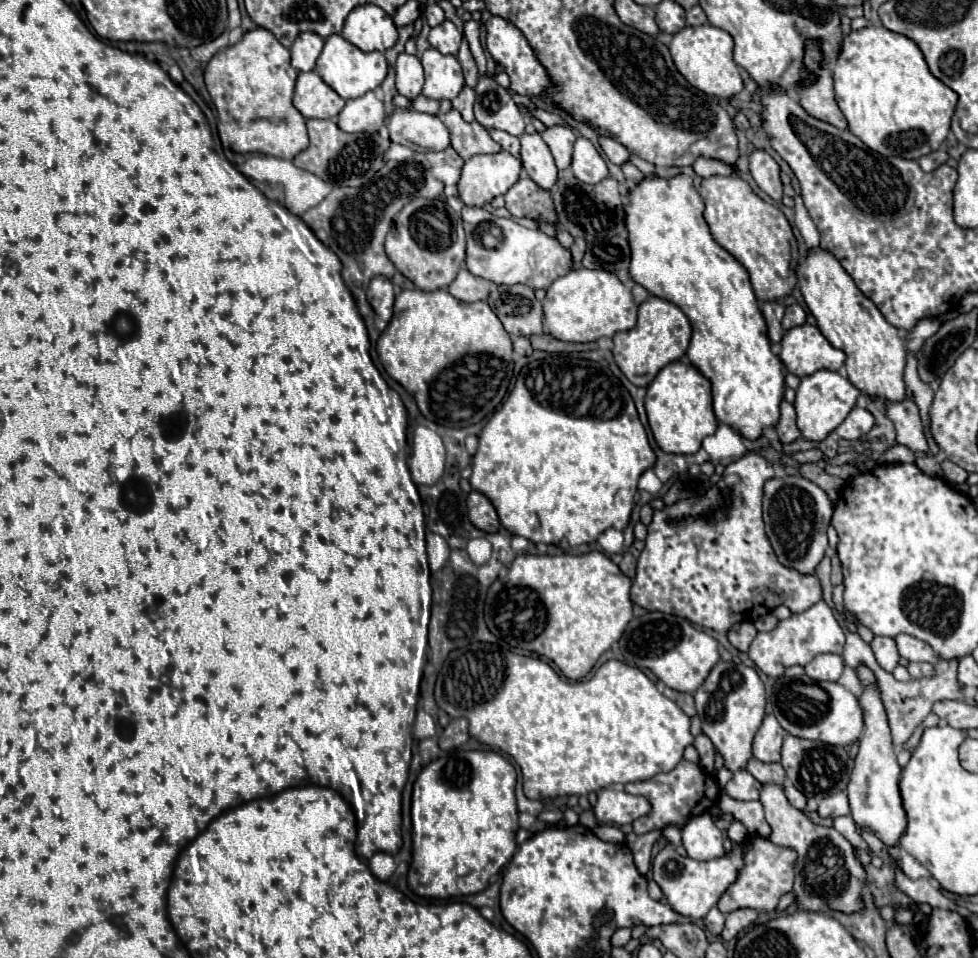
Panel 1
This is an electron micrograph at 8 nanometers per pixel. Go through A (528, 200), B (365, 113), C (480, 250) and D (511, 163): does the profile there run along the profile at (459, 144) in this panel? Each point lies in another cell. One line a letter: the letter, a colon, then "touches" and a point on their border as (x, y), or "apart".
A: apart
B: apart
C: apart
D: touches (482, 154)

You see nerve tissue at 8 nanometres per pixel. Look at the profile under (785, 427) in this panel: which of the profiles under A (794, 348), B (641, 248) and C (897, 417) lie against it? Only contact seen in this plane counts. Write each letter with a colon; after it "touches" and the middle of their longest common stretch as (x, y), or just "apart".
A: apart
B: touches (779, 413)
C: apart

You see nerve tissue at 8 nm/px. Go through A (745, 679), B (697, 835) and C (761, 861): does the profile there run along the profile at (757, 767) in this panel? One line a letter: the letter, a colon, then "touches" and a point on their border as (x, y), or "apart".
A: touches (751, 773)
B: apart
C: apart

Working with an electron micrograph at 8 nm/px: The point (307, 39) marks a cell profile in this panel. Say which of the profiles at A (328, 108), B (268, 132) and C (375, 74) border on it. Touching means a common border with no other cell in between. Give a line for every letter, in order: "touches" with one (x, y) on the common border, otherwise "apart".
A: touches (306, 71)
B: touches (290, 62)
C: touches (320, 53)

